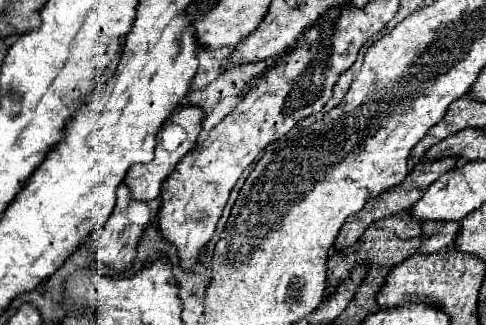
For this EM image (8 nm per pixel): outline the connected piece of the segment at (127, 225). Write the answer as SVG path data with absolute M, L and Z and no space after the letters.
M121 183L119 189L117 189L117 203L115 203L115 209L113 209L111 217L105 221L105 225L101 229L95 229L87 237L85 245L91 253L95 253L95 257L97 257L95 261L105 263L107 267L111 267L117 273L127 271L127 269L131 269L133 259L137 257L137 245L143 237L145 227L149 225L149 217L151 217L151 211L149 211L147 203L139 203L139 201L131 199L127 187Z

